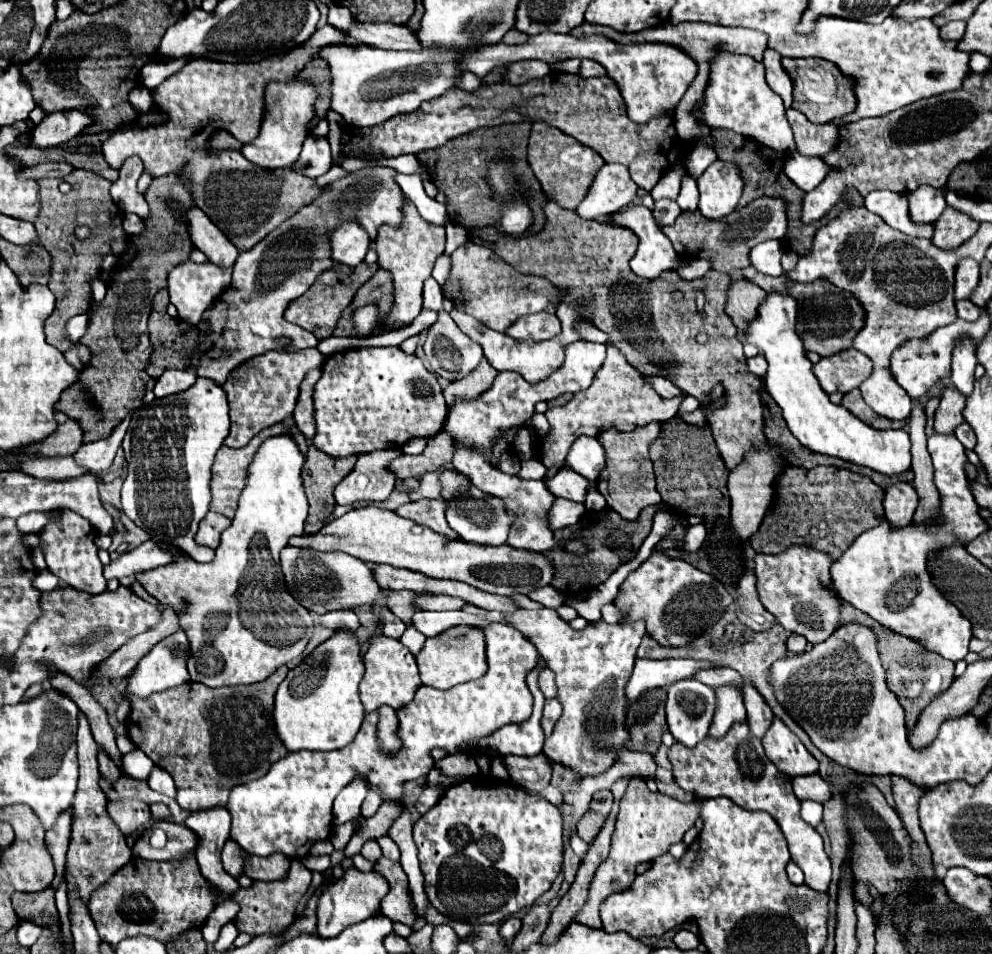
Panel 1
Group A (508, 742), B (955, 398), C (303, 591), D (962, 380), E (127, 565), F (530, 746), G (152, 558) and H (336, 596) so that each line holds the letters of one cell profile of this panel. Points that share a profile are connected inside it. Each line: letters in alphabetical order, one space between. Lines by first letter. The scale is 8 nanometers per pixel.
A F
B
C H
D
E G

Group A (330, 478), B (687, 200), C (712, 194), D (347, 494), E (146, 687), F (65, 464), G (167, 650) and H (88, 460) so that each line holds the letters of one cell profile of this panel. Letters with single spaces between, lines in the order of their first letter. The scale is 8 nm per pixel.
A
B
C
D
E G
F
H

